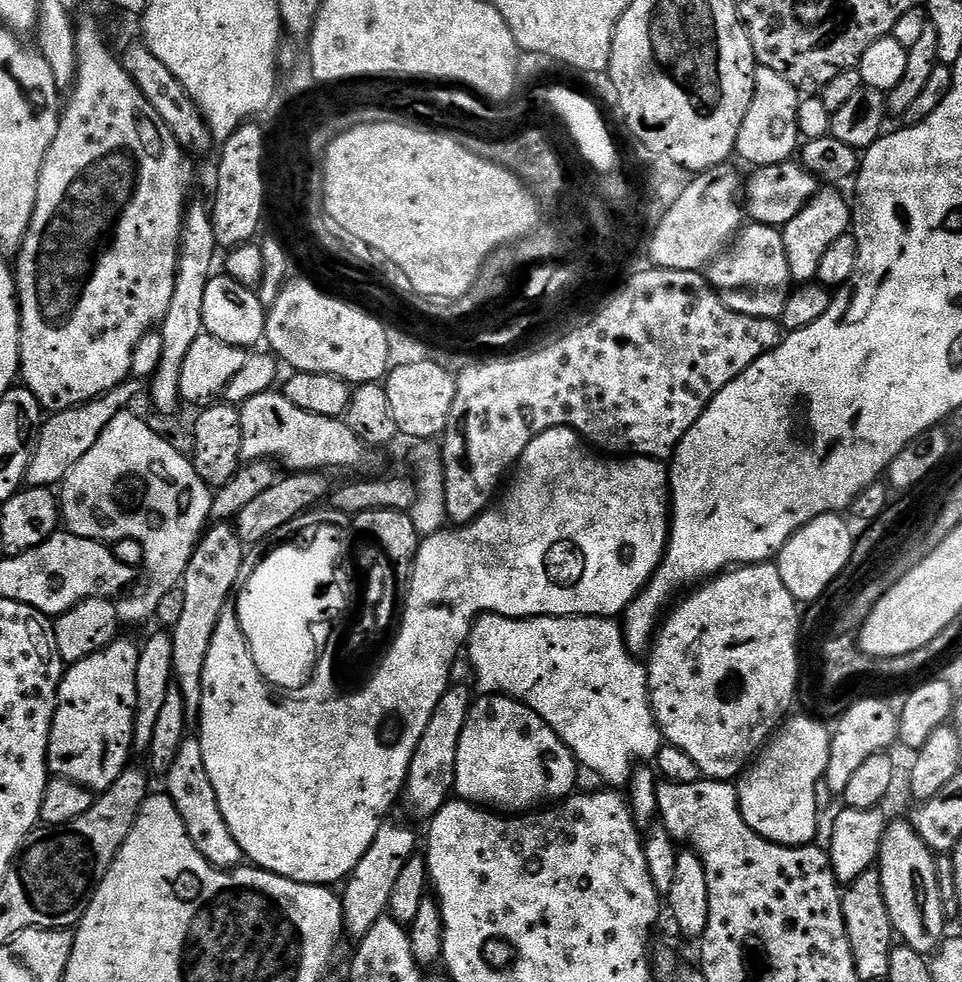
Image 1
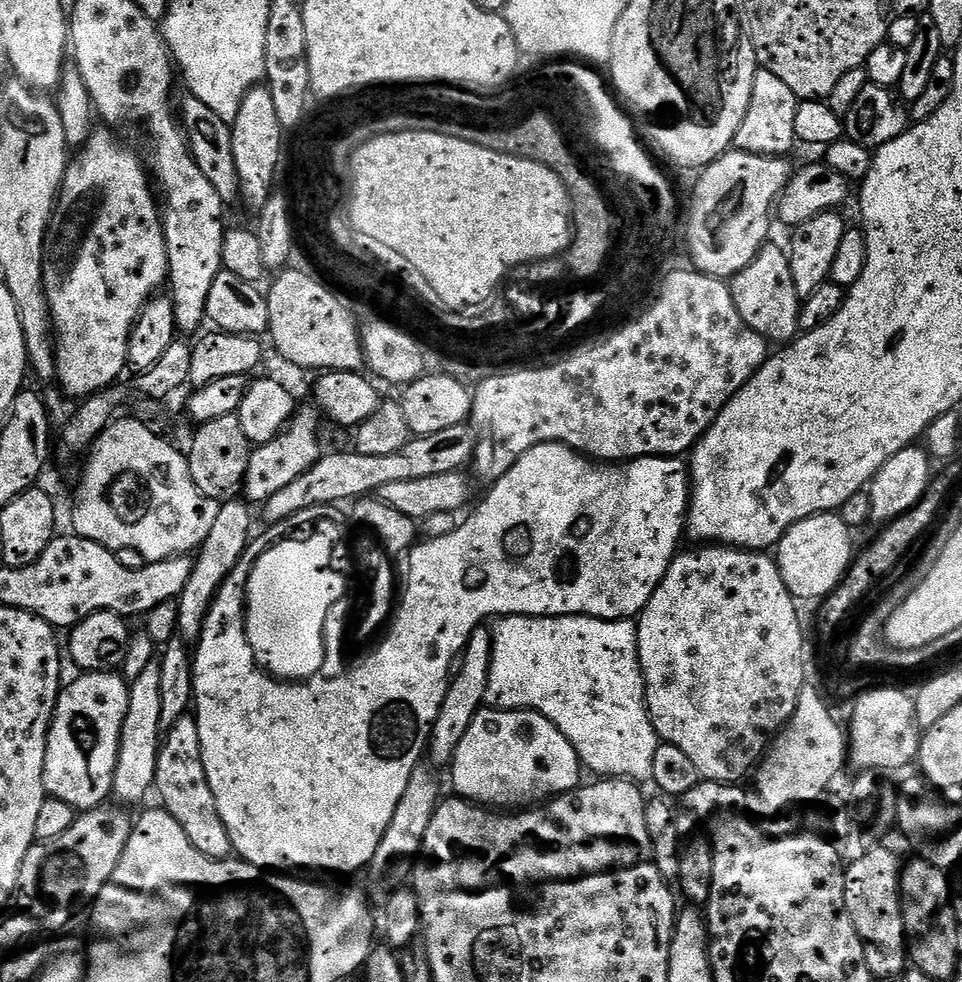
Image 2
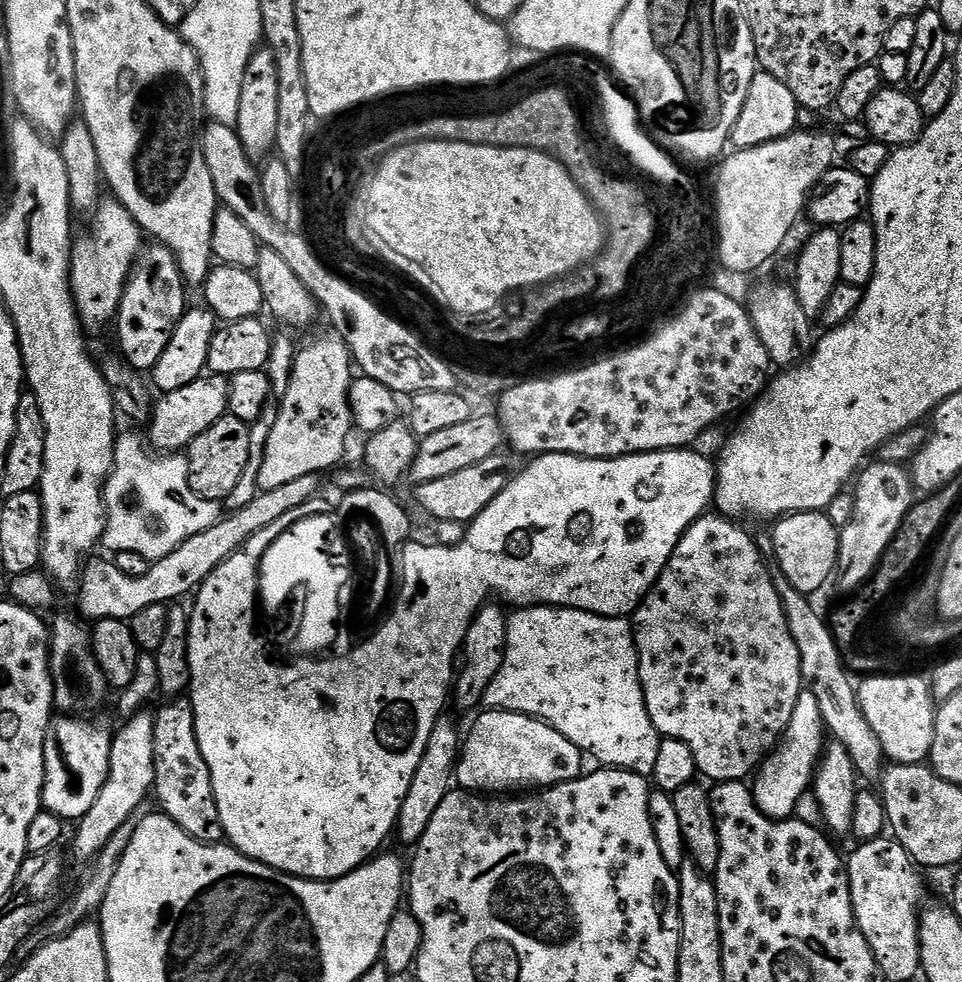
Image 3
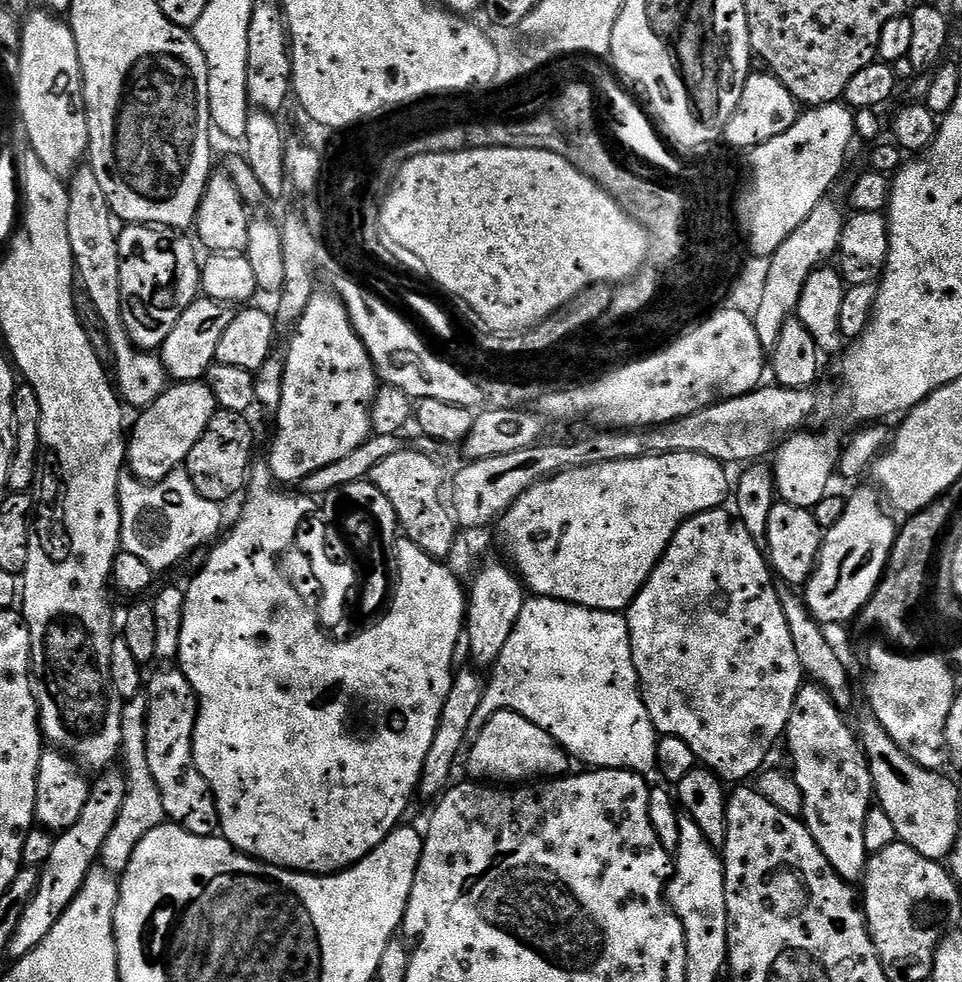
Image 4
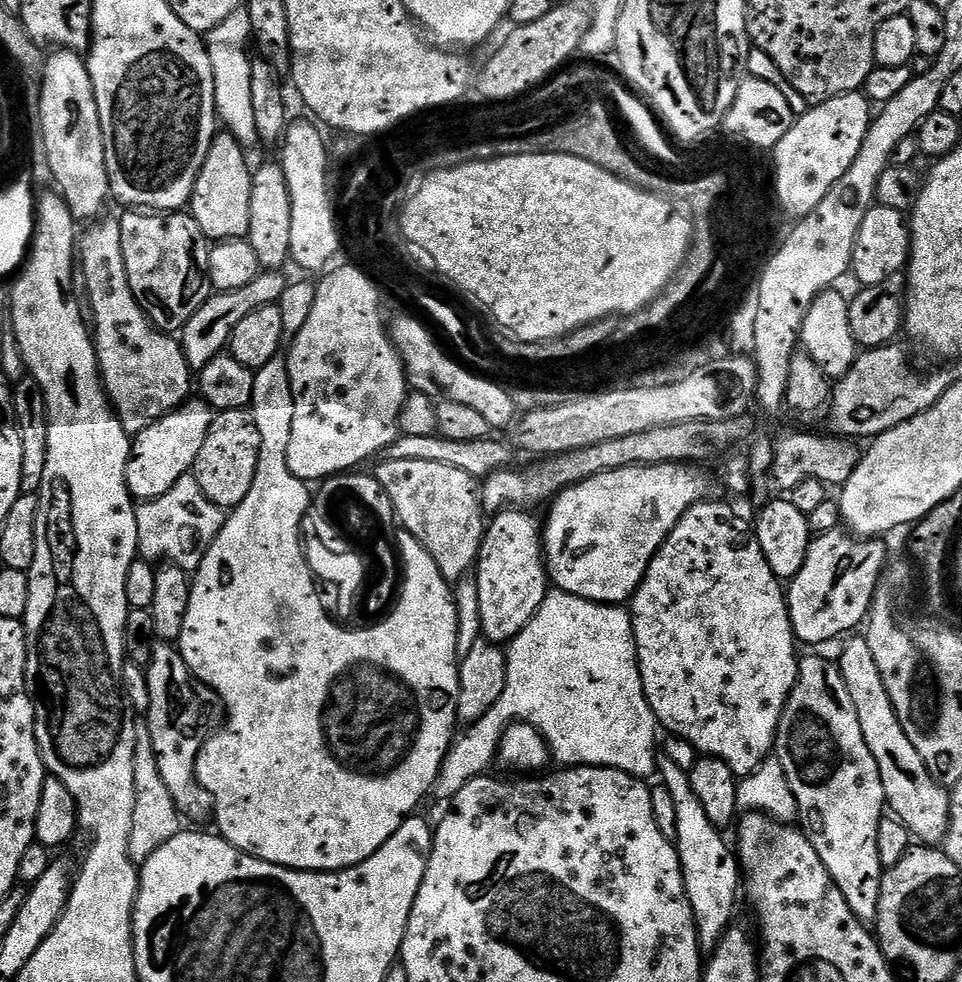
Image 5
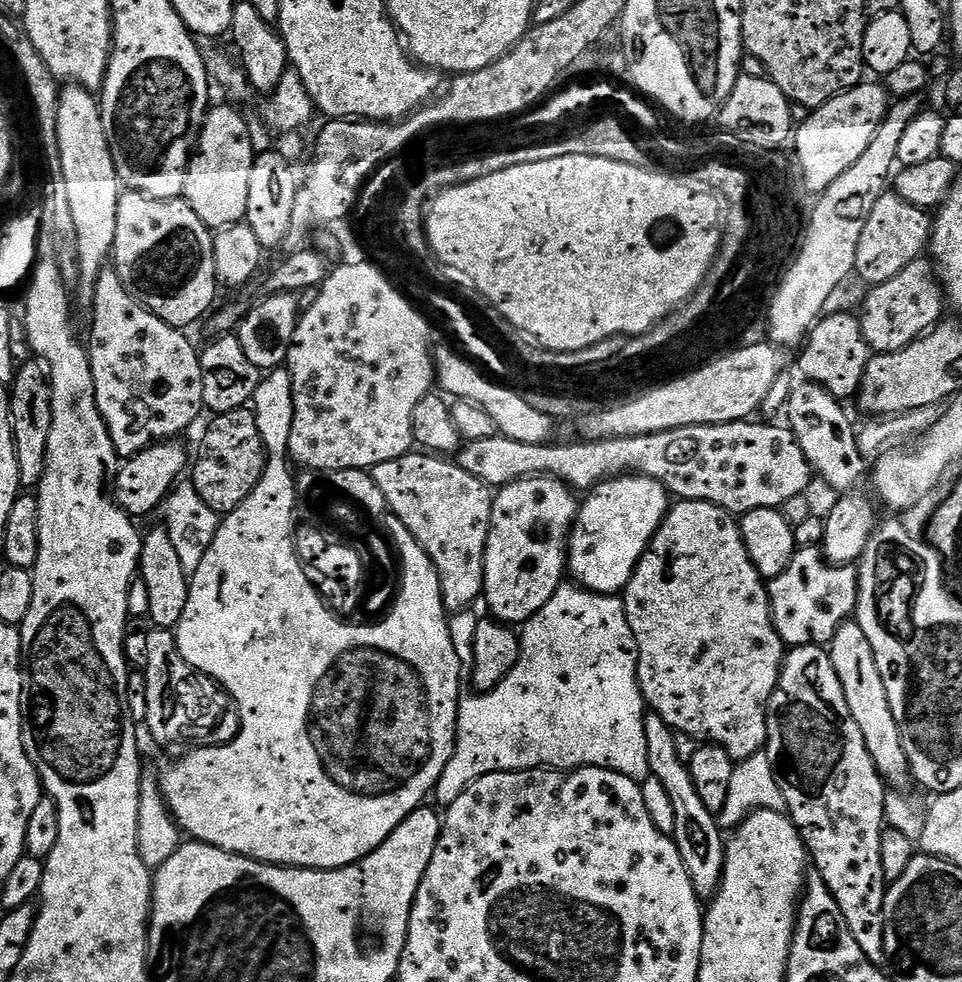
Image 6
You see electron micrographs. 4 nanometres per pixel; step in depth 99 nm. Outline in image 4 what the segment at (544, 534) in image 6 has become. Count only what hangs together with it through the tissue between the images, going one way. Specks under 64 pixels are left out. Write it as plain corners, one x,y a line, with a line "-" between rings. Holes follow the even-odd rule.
488,564
484,569
480,568
470,584
470,599
466,604
468,654
474,664
476,660
475,667
480,670
491,669
500,659
502,646
506,646
506,638
510,638
526,599
526,589
519,575
504,564

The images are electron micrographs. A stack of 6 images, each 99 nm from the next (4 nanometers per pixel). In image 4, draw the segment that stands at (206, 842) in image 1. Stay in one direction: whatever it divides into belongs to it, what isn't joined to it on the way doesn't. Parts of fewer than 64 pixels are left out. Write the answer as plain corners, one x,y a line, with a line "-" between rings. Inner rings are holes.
166,670
158,673
149,684
147,681
146,695
146,762
150,762
150,774
154,774
154,782
158,782
165,817
190,834
217,835
220,832
220,815
216,799
206,778
202,778
198,766
192,763
189,755
194,704
188,685
173,670

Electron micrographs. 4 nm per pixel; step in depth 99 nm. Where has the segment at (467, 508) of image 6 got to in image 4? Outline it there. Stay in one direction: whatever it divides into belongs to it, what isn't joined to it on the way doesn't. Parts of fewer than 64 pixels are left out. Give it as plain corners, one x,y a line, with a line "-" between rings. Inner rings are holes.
404,446
398,454
390,454
390,458
378,462
370,479
386,498
390,498
399,531
413,540
427,556
445,558
451,554
458,525
446,503
446,476
444,480
444,472
436,462
433,457
417,452
415,447

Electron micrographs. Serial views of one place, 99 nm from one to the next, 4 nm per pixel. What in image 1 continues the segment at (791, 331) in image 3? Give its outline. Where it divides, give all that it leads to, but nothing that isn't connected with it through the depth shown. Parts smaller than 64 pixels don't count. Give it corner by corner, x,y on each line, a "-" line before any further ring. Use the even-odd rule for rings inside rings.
745,223
733,236
731,244
708,265
706,275
730,310
754,318
777,319
786,306
793,283
786,262
783,231
765,224

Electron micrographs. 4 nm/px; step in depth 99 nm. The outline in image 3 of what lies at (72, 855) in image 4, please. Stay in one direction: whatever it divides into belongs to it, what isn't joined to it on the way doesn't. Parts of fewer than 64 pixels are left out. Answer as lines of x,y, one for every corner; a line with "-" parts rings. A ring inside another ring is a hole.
141,710
135,716
127,717
123,721
124,725
120,729
115,729
110,746
110,770
106,774
106,782
90,810
75,825
76,837
72,840
72,852
80,860
91,862
95,860
96,855
114,838
114,830
122,827
127,820
133,819
137,815
136,810
143,804
144,799
149,799
153,791
154,782
154,716
151,711

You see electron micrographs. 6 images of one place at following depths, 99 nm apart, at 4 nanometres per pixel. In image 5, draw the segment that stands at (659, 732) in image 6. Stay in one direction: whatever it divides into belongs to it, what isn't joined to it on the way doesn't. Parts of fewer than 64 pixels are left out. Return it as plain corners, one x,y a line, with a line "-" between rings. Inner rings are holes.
661,755
658,760
658,776
661,776
662,787
670,790
670,798
674,798
674,818
676,819
676,852
680,855
680,869
684,879
684,893
690,904
692,918
696,923
696,934
700,944
700,951
704,954
711,954
720,945
721,938
728,931
733,923
732,911
736,908
736,891
742,888
742,873
738,865
738,856
735,851
723,840
721,829
712,825
706,818
706,812
702,810
702,804
698,798
694,798
694,792
688,781
687,772
678,770
670,758

